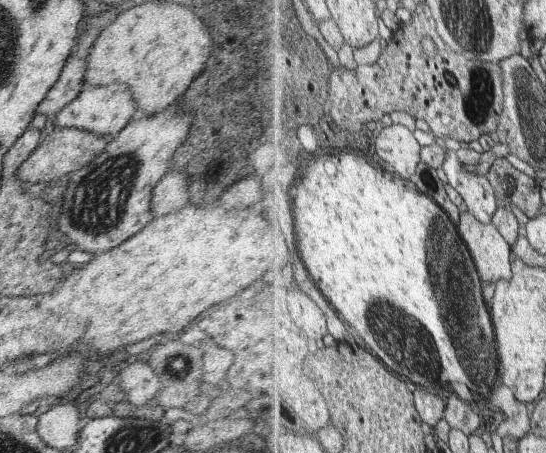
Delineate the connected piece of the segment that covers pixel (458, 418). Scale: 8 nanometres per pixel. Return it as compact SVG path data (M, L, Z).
M454 393L447 398L447 402L444 418L447 419L452 428L462 430L467 436L471 436L475 432L479 434L481 418L479 418L479 411L474 405L461 400Z

